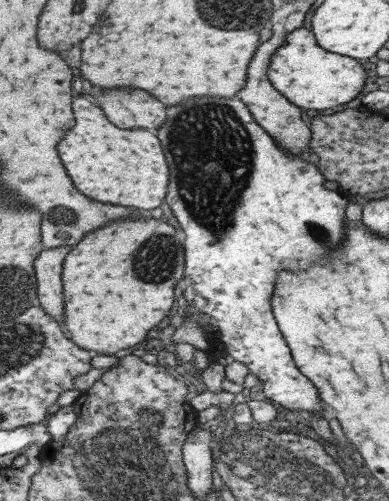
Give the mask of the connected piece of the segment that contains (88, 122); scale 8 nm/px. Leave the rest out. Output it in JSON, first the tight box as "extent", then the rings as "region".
{"extent":[61,98,169,210],"region":[[[75,98],[77,128],[61,142],[61,158],[69,176],[81,192],[93,200],[107,204],[151,210],[163,202],[169,182],[167,163],[157,138],[141,128],[121,130],[101,114],[101,110],[85,98]]]}

